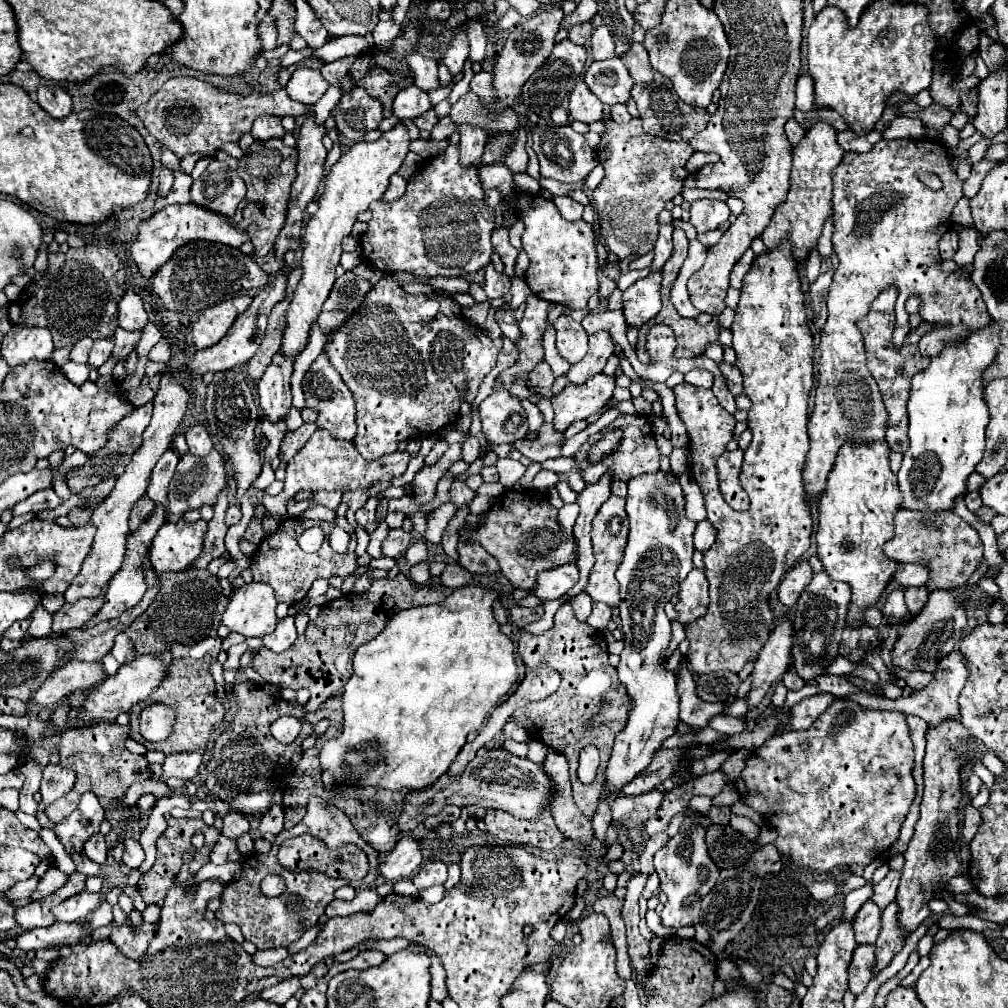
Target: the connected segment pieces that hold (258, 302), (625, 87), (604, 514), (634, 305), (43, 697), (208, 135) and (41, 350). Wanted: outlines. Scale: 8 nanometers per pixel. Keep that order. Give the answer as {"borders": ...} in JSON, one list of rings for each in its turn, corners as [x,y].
{"borders":[[[[280,272],[266,288],[263,288],[254,298],[254,302],[250,304],[250,308],[246,312],[242,312],[242,316],[234,322],[234,328],[230,328],[230,332],[226,334],[226,340],[222,340],[222,344],[216,344],[214,348],[206,348],[206,350],[198,350],[188,362],[186,368],[194,374],[194,376],[204,376],[208,370],[210,372],[220,372],[220,370],[230,370],[242,364],[248,364],[252,360],[252,356],[256,354],[256,350],[260,348],[264,330],[266,330],[266,320],[268,314],[272,310],[274,304],[284,299],[286,292],[286,274]]],[[[620,58],[604,62],[594,60],[584,72],[584,80],[588,88],[608,106],[618,102],[624,104],[630,98],[630,88],[634,84]]],[[[610,496],[598,510],[596,518],[592,520],[592,546],[594,546],[594,558],[596,564],[590,572],[590,582],[586,592],[594,602],[604,602],[608,606],[618,606],[618,588],[620,584],[616,582],[616,568],[622,562],[626,538],[628,538],[628,520],[626,520],[626,500],[618,496]]],[[[652,272],[646,278],[636,280],[628,290],[622,292],[624,316],[628,326],[640,328],[644,322],[648,322],[660,312],[660,282],[662,274]]],[[[68,660],[64,666],[54,670],[54,674],[50,674],[50,678],[40,686],[40,690],[32,694],[32,700],[44,706],[52,706],[66,700],[74,692],[84,692],[94,688],[104,678],[106,670],[102,662]]],[[[178,76],[170,78],[156,94],[152,94],[148,104],[142,104],[136,110],[136,116],[162,146],[172,150],[178,158],[184,158],[186,154],[214,156],[224,142],[238,142],[240,134],[250,132],[254,118],[262,114],[304,116],[308,112],[312,112],[312,108],[290,100],[284,88],[278,88],[272,94],[244,96],[226,92],[198,78]]],[[[22,326],[16,332],[8,332],[2,340],[2,356],[8,366],[26,364],[32,358],[50,360],[54,352],[52,336],[48,328]]]]}

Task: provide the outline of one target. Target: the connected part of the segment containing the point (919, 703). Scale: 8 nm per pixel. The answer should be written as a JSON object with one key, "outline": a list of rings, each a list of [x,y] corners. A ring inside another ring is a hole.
{"outline":[[[954,650],[950,652],[948,656],[944,656],[940,662],[938,662],[938,670],[934,672],[934,680],[922,688],[922,690],[914,690],[908,698],[896,698],[896,700],[890,700],[886,696],[876,696],[876,694],[854,694],[850,696],[854,702],[858,702],[860,706],[864,708],[870,708],[870,710],[898,710],[898,712],[904,712],[904,714],[916,714],[920,716],[922,720],[926,720],[928,724],[940,724],[942,720],[946,718],[960,718],[960,712],[958,712],[958,694],[960,690],[964,688],[966,684],[966,656],[962,656],[962,652]]]}

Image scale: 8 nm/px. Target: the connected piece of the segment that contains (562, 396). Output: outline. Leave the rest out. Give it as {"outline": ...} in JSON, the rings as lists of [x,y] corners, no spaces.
{"outline":[[[604,372],[592,376],[582,386],[568,384],[558,396],[552,398],[552,408],[556,412],[554,428],[558,432],[564,432],[574,420],[584,420],[590,414],[598,412],[612,398],[614,388],[614,376],[608,376]]]}

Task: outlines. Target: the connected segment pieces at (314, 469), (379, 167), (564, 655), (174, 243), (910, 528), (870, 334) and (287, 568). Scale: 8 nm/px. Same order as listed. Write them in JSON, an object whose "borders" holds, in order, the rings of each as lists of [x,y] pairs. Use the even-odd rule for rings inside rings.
{"borders":[[[[316,430],[312,438],[306,442],[306,446],[290,460],[286,468],[286,480],[284,480],[284,490],[278,496],[264,496],[264,506],[268,512],[278,520],[284,522],[288,518],[286,514],[286,498],[292,498],[300,490],[326,490],[326,492],[364,492],[372,484],[380,480],[390,480],[390,478],[400,478],[410,462],[408,452],[394,452],[390,456],[382,456],[378,460],[364,460],[360,452],[354,448],[352,440],[338,440],[336,436],[330,436],[326,430]]],[[[398,122],[392,130],[382,132],[382,136],[376,142],[356,142],[354,146],[350,146],[350,150],[342,154],[340,160],[330,168],[330,174],[326,176],[326,190],[318,202],[318,212],[308,220],[304,230],[304,242],[306,242],[302,254],[304,274],[288,306],[284,340],[280,348],[286,356],[298,356],[304,350],[310,326],[318,318],[320,308],[328,298],[330,288],[336,280],[334,268],[340,262],[342,238],[352,232],[358,212],[366,210],[370,202],[380,200],[382,192],[388,188],[390,176],[398,172],[406,154],[410,152],[408,146],[410,146],[408,128],[402,122]]],[[[564,604],[556,616],[554,626],[548,632],[542,634],[528,634],[522,632],[522,638],[518,642],[518,652],[522,656],[522,662],[528,668],[536,666],[550,666],[562,676],[560,688],[550,694],[548,698],[540,702],[526,704],[524,710],[516,710],[512,714],[512,720],[522,724],[532,740],[544,742],[548,748],[562,752],[570,764],[570,782],[574,792],[574,802],[578,810],[592,818],[598,806],[598,796],[604,788],[604,772],[608,766],[608,758],[612,752],[612,744],[616,734],[624,728],[628,720],[628,708],[630,700],[626,696],[626,686],[618,680],[616,668],[608,662],[608,648],[602,632],[590,628],[586,622],[578,622],[574,618],[572,606]],[[594,744],[600,750],[600,768],[598,768],[598,788],[586,788],[584,784],[576,782],[576,758],[582,746]]],[[[194,202],[188,204],[172,204],[164,206],[162,210],[154,212],[148,220],[144,220],[138,228],[138,234],[132,244],[132,258],[138,264],[140,272],[150,278],[170,256],[176,248],[180,248],[186,242],[192,240],[210,240],[210,242],[222,242],[234,248],[240,248],[244,242],[250,242],[246,232],[234,228],[232,218],[226,220],[226,216],[218,216],[218,212],[206,212],[206,208],[198,208]]],[[[898,508],[894,516],[894,538],[884,544],[884,552],[892,560],[916,562],[926,566],[930,572],[930,584],[906,590],[906,606],[912,616],[916,616],[924,608],[932,590],[938,590],[942,586],[964,586],[982,560],[982,542],[976,530],[970,524],[966,524],[960,516],[956,516],[954,512],[938,512],[930,520],[934,522],[934,526],[926,526],[924,520],[924,512]]],[[[886,288],[880,292],[880,296],[872,302],[870,312],[866,318],[862,318],[858,322],[860,332],[864,334],[864,344],[866,344],[866,360],[868,360],[868,370],[874,376],[874,380],[880,386],[886,410],[890,412],[890,420],[888,420],[888,430],[886,430],[886,442],[890,446],[890,450],[894,452],[906,452],[908,448],[908,414],[906,414],[906,400],[908,400],[908,392],[910,392],[910,380],[916,372],[924,370],[930,364],[930,358],[922,356],[918,350],[918,340],[920,336],[926,332],[926,328],[930,328],[928,324],[920,324],[916,330],[912,330],[906,336],[906,342],[902,346],[902,350],[894,350],[892,346],[892,330],[894,330],[894,302],[896,302],[896,288]]],[[[298,520],[298,524],[300,524],[300,530],[294,532],[294,534],[286,534],[280,528],[270,538],[266,536],[260,542],[258,552],[254,554],[252,564],[250,564],[254,582],[266,582],[266,584],[270,584],[274,588],[274,592],[276,592],[276,600],[284,602],[288,606],[302,602],[306,598],[306,594],[308,594],[308,590],[310,590],[310,586],[312,586],[314,580],[318,580],[318,578],[328,580],[330,576],[346,578],[346,576],[352,576],[358,570],[358,562],[356,562],[358,556],[354,552],[354,548],[356,548],[356,534],[354,534],[354,530],[350,530],[352,540],[350,540],[348,554],[336,554],[328,546],[328,528],[330,528],[328,522],[322,522],[322,520]],[[312,526],[320,526],[324,530],[326,540],[324,540],[322,548],[316,554],[306,554],[298,546],[298,536],[300,536],[300,532],[304,532],[306,528],[312,528]]]]}

